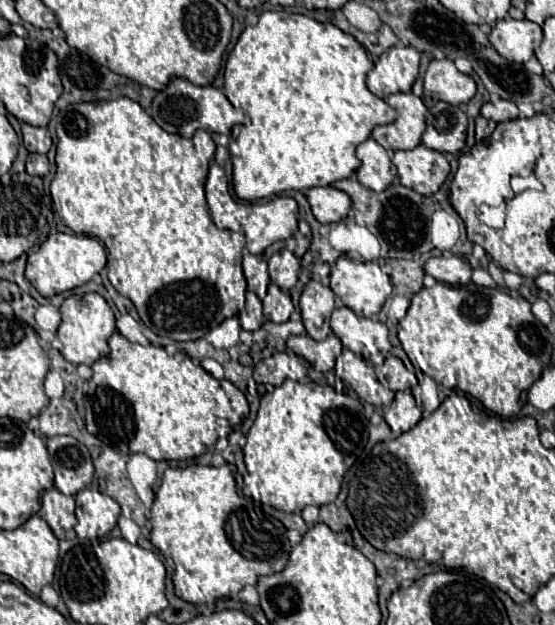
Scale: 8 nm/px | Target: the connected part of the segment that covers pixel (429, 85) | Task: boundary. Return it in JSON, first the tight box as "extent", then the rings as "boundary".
{"extent":[424,59,476,105],"boundary":[[[434,59],[424,75],[424,93],[450,105],[460,105],[474,97],[476,83],[470,75],[460,73],[450,59]]]}

